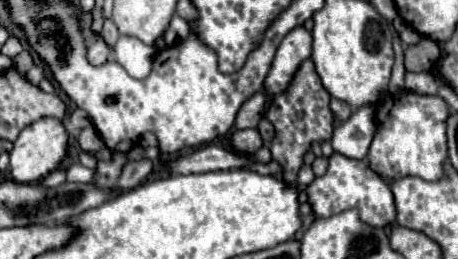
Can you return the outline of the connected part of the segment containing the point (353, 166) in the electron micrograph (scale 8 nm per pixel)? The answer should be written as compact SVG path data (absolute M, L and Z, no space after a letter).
M334 154L334 160L330 160L326 174L314 178L314 182L306 186L306 194L308 194L308 204L316 218L328 218L340 214L342 210L356 208L358 216L368 226L378 226L378 228L396 226L394 194L390 194L390 186L382 180L382 176L378 176L368 166L366 160L354 160L342 154Z

